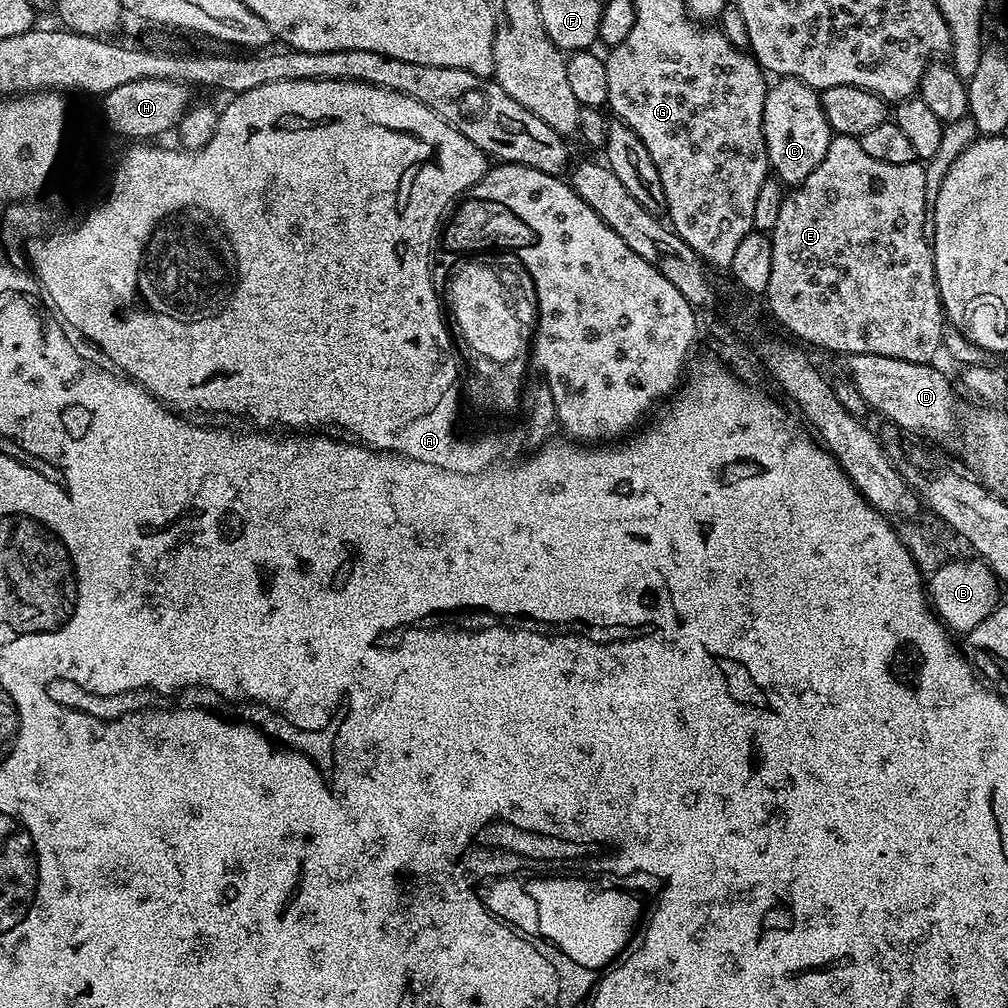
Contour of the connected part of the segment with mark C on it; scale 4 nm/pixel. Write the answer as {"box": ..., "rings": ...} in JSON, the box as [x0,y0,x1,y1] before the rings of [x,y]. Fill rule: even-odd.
{"box":[764,78,834,186],"rings":[[[780,78],[775,83],[769,87],[764,103],[764,141],[768,166],[784,186],[799,186],[803,180],[810,178],[814,166],[826,158],[826,150],[834,133],[822,110],[817,89],[791,78]]]}

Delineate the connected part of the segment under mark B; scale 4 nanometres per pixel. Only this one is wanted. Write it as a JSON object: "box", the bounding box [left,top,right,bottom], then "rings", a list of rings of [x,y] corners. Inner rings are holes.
{"box":[926,558,998,634],"rings":[[[972,558],[969,564],[964,560],[956,560],[953,564],[941,563],[926,580],[926,591],[931,607],[944,621],[945,628],[956,634],[966,634],[974,630],[978,622],[982,622],[997,608],[996,586],[998,579],[995,573],[979,558]]]}

